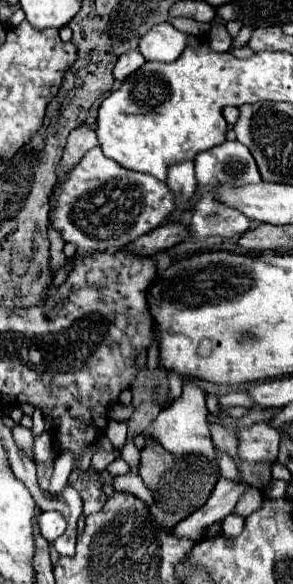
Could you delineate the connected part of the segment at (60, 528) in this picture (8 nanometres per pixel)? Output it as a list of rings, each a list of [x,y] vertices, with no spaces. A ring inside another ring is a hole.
[[[59,511],[41,513],[37,521],[41,527],[41,535],[45,535],[47,541],[55,541],[65,531],[65,517]]]

